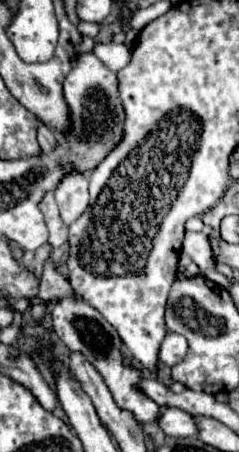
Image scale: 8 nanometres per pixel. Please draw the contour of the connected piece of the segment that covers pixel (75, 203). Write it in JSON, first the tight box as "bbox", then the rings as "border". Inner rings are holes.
{"bbox":[55,170,89,226],"border":[[[71,170],[63,176],[59,186],[55,188],[55,200],[61,210],[61,218],[67,226],[71,226],[89,206],[87,192],[87,176],[79,170]]]}

